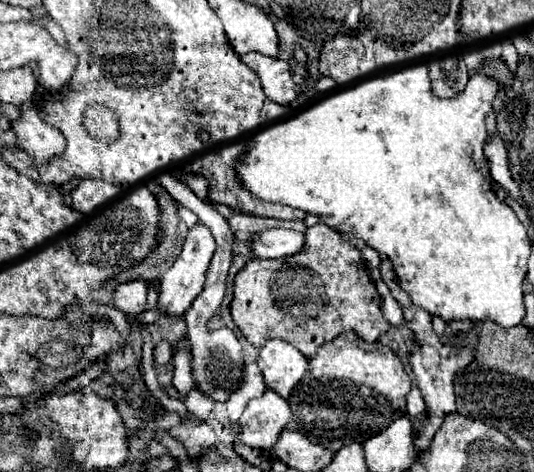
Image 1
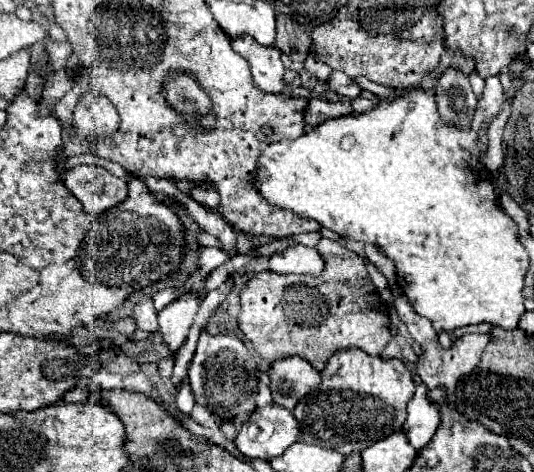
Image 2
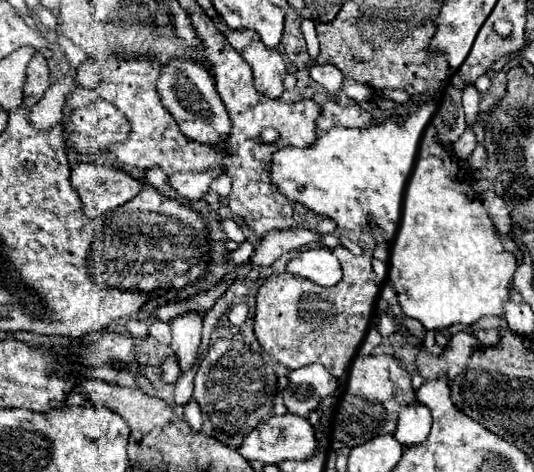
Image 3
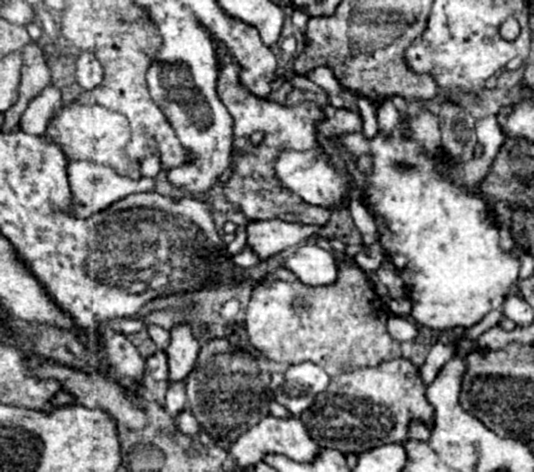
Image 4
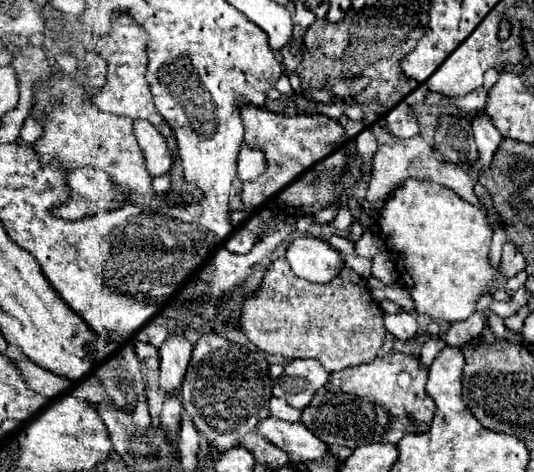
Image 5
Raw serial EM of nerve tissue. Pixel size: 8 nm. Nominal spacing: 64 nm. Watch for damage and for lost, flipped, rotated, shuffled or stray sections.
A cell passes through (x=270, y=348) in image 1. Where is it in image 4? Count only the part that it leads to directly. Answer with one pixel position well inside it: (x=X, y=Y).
(x=302, y=382)

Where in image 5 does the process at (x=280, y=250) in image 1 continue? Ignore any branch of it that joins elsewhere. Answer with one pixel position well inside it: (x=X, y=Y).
(x=312, y=261)

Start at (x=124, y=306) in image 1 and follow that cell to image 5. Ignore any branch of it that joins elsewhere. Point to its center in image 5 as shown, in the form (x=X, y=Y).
(x=158, y=334)

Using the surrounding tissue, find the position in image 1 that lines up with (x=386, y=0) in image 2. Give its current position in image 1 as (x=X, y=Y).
(x=393, y=15)

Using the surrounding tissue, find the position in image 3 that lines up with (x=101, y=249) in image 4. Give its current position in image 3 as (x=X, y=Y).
(x=107, y=251)

